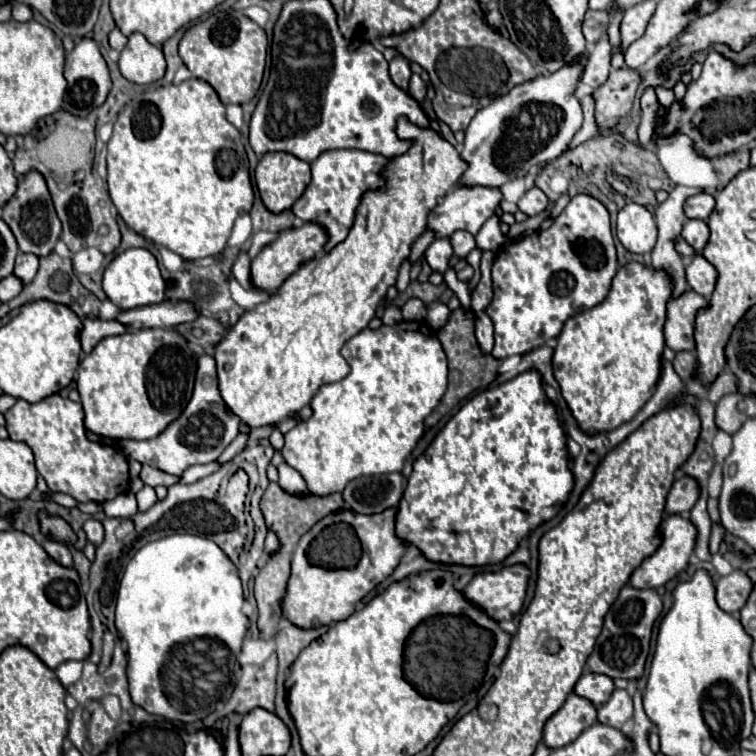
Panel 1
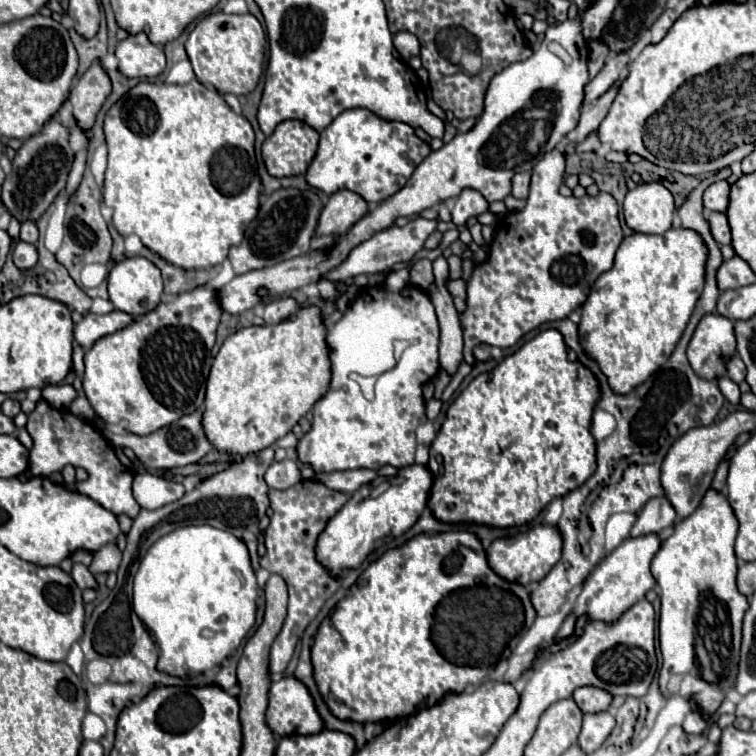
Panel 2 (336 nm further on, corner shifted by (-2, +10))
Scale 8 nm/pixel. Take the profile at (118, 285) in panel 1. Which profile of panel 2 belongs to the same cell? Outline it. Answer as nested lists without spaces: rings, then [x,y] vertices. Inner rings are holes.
[[[127,258],[109,272],[109,300],[115,310],[131,316],[147,314],[161,302],[163,280],[159,268],[147,258]]]

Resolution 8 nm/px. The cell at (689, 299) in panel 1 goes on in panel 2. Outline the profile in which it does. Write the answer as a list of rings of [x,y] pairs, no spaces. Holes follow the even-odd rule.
[[[707,314],[697,324],[687,346],[687,358],[697,376],[717,380],[727,376],[727,360],[737,356],[733,322],[719,314]]]

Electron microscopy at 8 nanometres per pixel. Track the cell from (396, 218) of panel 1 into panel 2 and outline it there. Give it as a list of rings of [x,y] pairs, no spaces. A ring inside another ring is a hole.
[[[299,308],[297,314],[277,326],[249,326],[229,336],[207,378],[207,394],[203,406],[203,432],[219,452],[227,454],[255,454],[269,448],[275,440],[283,438],[303,418],[321,394],[329,388],[329,350],[325,350],[325,328],[317,308]]]

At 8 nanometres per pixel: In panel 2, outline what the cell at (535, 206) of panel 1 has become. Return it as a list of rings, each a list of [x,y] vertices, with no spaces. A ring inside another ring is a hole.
[[[527,172],[515,174],[515,176],[511,178],[511,186],[513,186],[511,194],[513,194],[515,198],[527,198],[527,194],[529,194],[529,174],[527,174]]]

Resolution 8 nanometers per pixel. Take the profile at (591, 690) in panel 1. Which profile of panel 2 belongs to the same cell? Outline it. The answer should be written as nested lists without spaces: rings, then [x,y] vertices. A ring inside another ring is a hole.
[[[583,686],[581,690],[573,692],[573,700],[575,704],[581,708],[581,712],[603,712],[609,708],[611,704],[611,694],[605,694],[605,690],[597,690],[595,686]]]

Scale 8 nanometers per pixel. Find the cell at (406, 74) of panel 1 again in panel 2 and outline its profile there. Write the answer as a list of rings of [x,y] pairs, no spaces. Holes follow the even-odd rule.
[[[397,32],[393,36],[393,44],[403,60],[409,60],[411,56],[419,56],[419,40],[417,40],[417,36],[413,36],[409,32]]]

